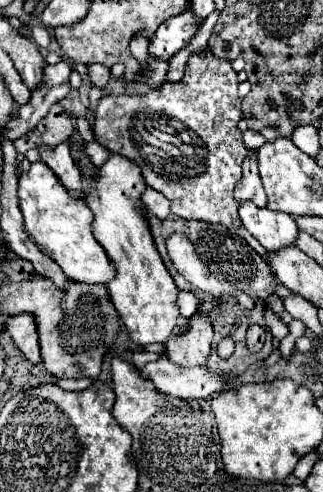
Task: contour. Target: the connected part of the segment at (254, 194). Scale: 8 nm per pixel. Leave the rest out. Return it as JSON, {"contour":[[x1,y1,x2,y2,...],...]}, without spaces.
{"contour":[[249,151,249,155,243,163,243,177,235,187,235,201,237,203,251,201,257,207,267,205,265,189,263,189,263,183,259,179,259,171,257,171,257,153,255,151]]}

